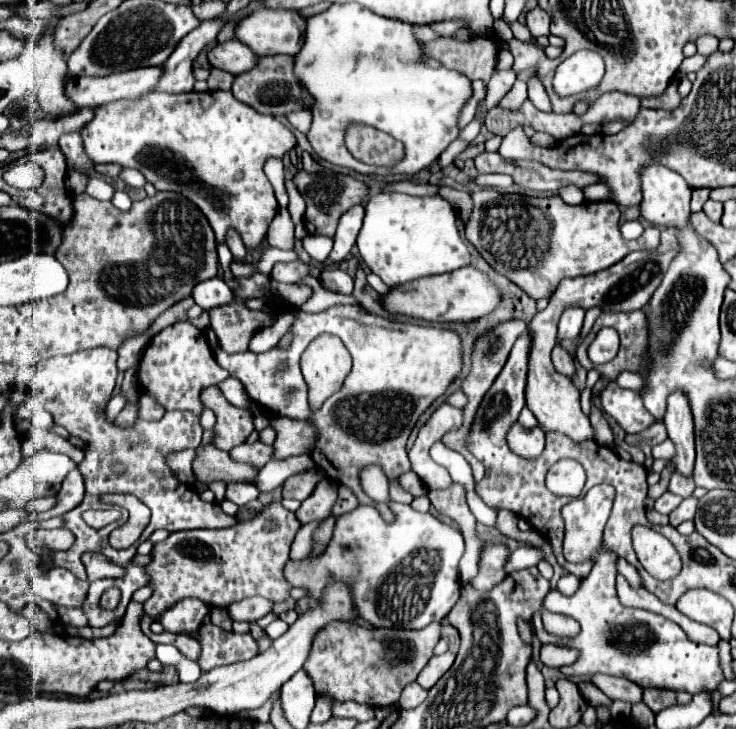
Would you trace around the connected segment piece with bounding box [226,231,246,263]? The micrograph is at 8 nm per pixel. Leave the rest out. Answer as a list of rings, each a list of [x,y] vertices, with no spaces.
[[[230,231],[228,233],[228,241],[226,241],[226,245],[230,247],[230,251],[232,251],[232,255],[234,255],[234,259],[236,261],[244,261],[246,259],[246,249],[244,249],[244,245],[242,245],[242,241],[240,241],[240,237],[238,237],[238,233],[234,233],[234,231]]]

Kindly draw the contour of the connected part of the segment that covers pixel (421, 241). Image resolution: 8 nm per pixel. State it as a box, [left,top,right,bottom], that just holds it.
[356,192,470,287]

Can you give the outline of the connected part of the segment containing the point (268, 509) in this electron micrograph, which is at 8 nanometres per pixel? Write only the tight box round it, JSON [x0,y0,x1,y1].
[144,501,302,619]

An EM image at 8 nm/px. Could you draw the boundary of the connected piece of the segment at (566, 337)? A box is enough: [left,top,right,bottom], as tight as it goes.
[558,307,584,345]

